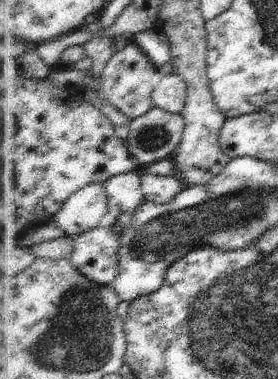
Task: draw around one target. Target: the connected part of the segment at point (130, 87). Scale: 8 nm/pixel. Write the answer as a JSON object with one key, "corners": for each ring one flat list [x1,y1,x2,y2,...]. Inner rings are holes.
{"corners":[[135,40,108,62,101,72,100,80,102,86,99,91,103,98,107,98,111,104,115,104,123,114,127,114,132,119,138,119,156,106,154,92,161,83,162,76,154,61]]}

